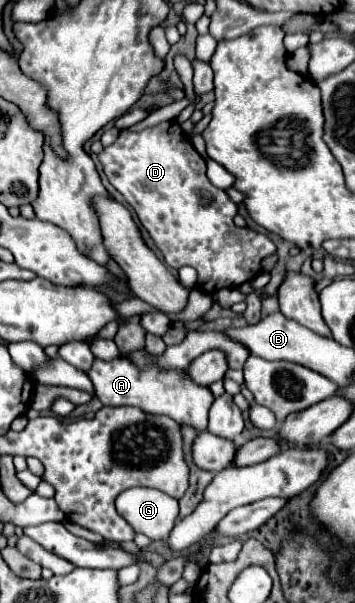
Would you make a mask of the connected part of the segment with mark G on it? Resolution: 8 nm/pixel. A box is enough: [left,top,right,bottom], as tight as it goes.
[115,488,179,540]

